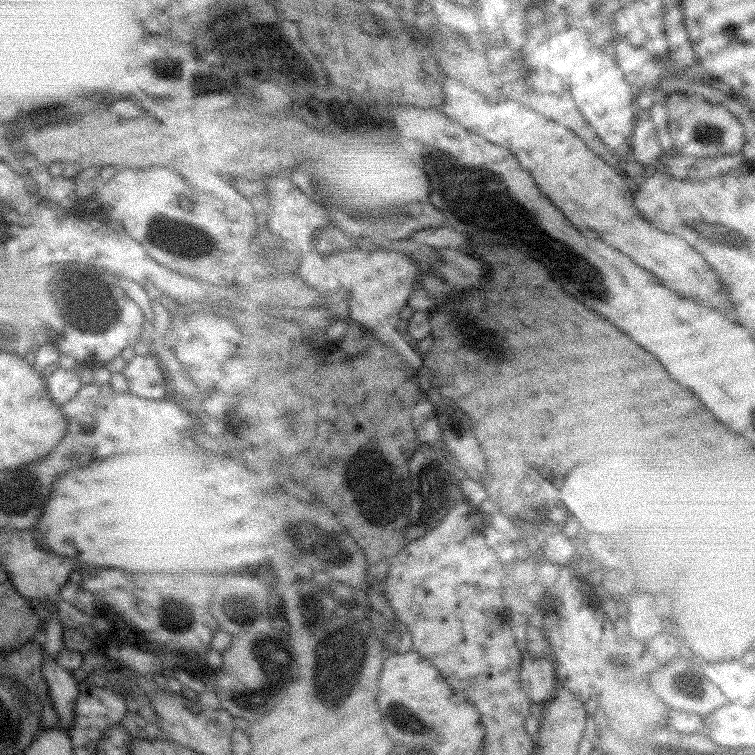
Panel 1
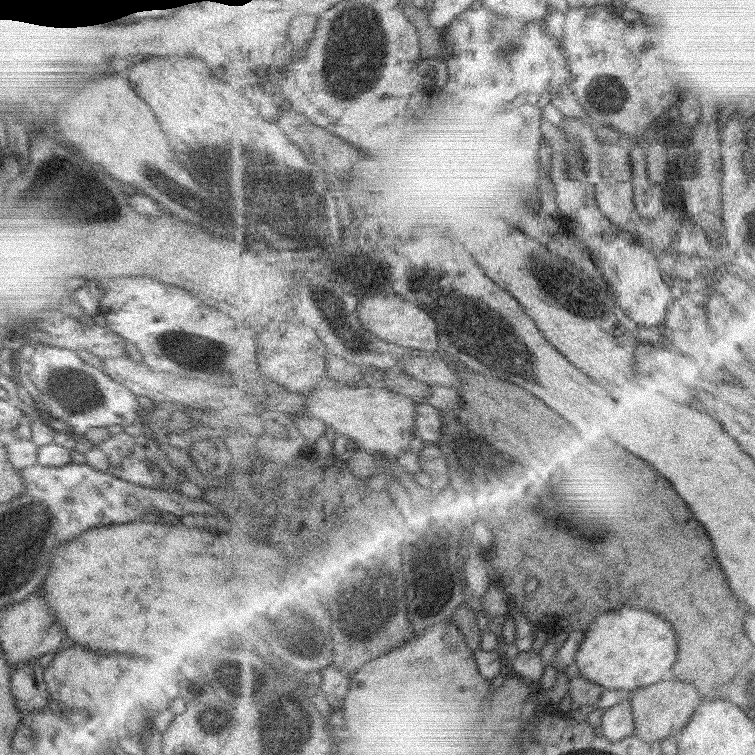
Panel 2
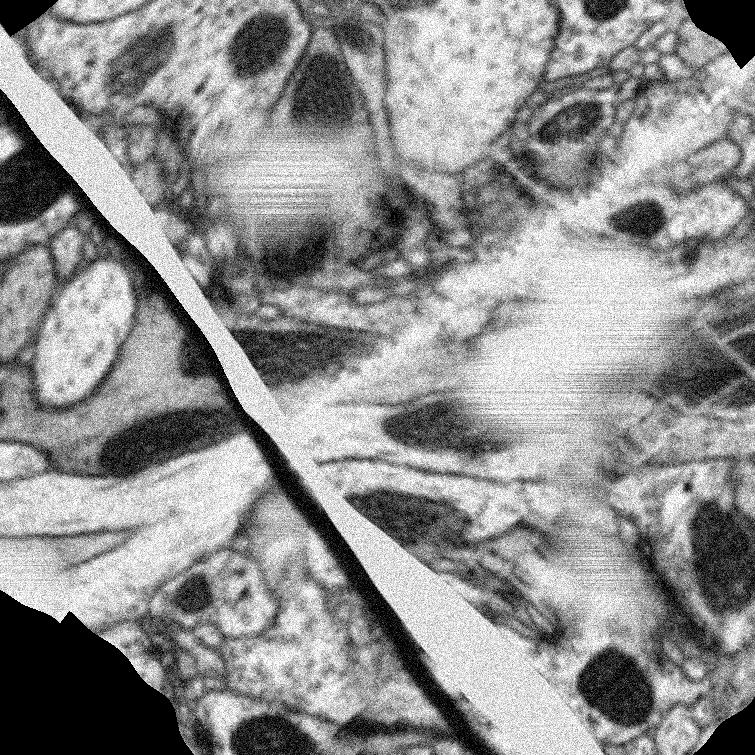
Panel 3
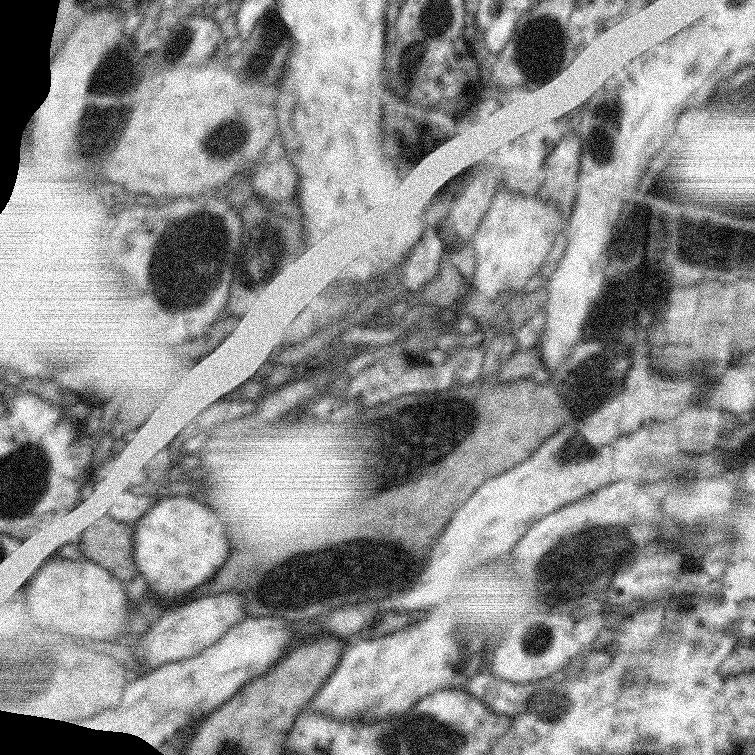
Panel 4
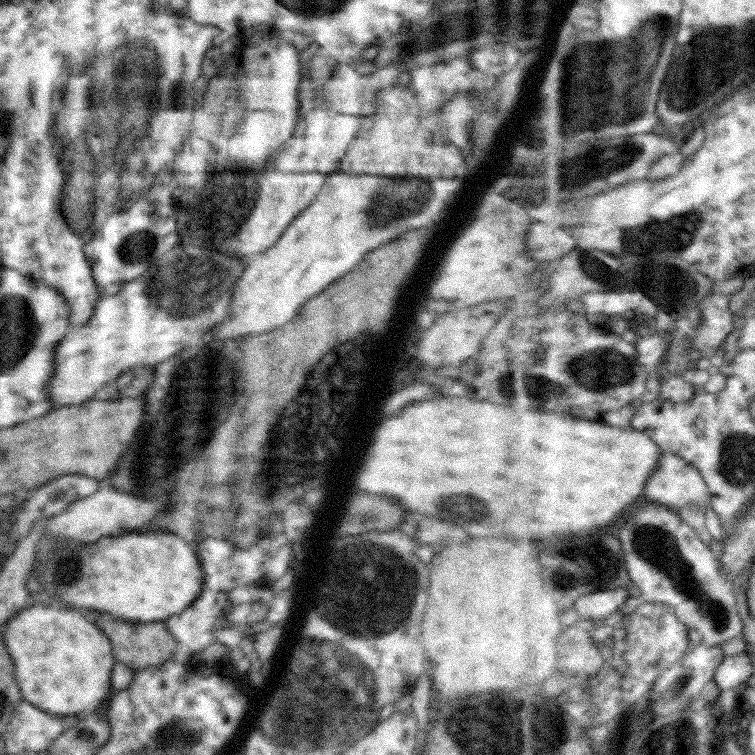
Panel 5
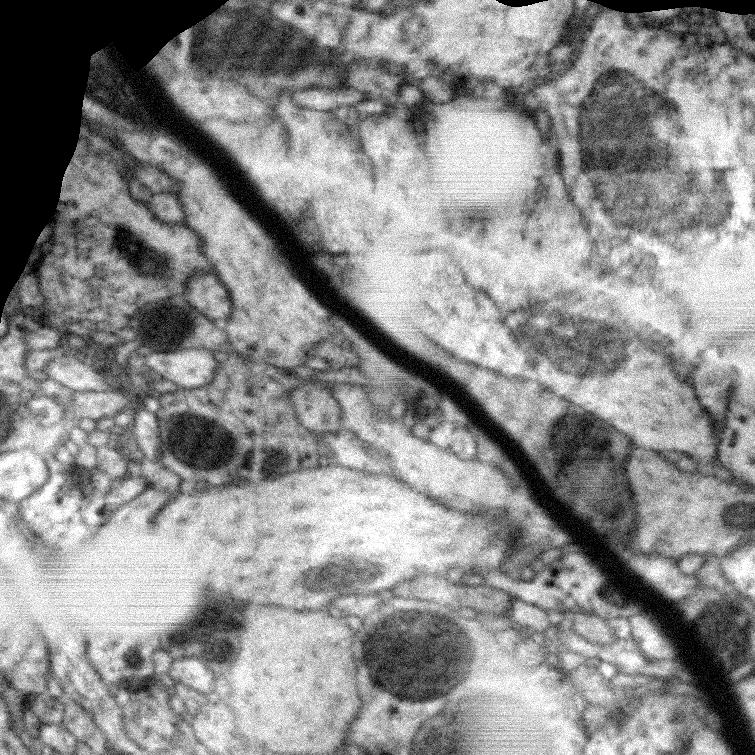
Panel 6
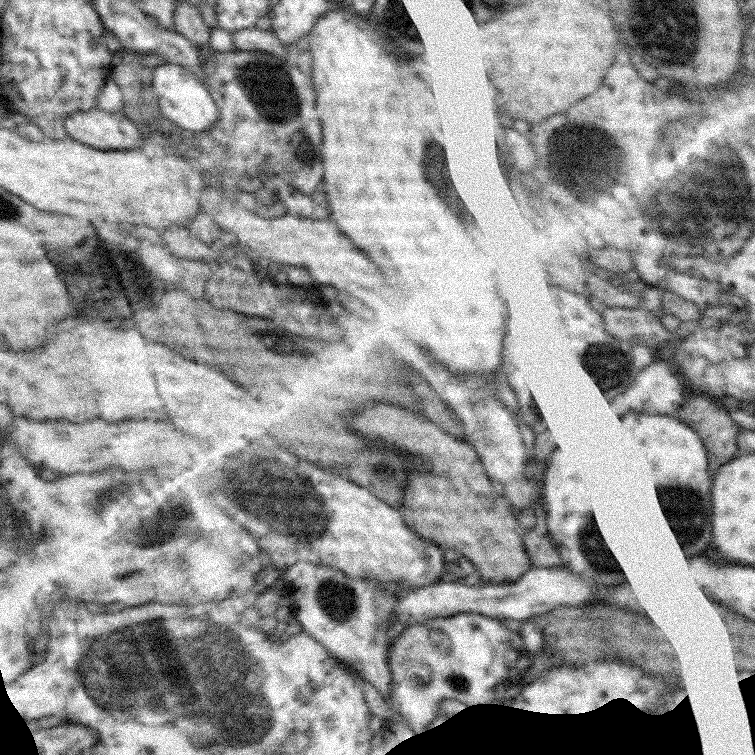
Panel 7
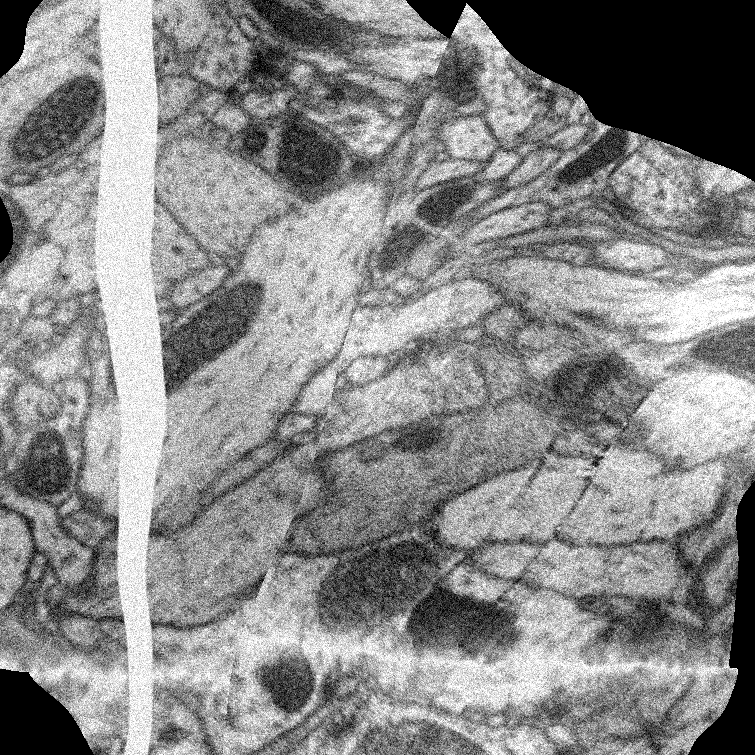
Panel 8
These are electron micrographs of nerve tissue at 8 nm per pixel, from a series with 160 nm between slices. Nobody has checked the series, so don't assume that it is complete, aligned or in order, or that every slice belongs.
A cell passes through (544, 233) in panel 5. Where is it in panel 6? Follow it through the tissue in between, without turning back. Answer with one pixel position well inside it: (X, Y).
(204, 292)

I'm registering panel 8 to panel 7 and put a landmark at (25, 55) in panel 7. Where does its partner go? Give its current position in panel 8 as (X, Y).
(691, 206)

